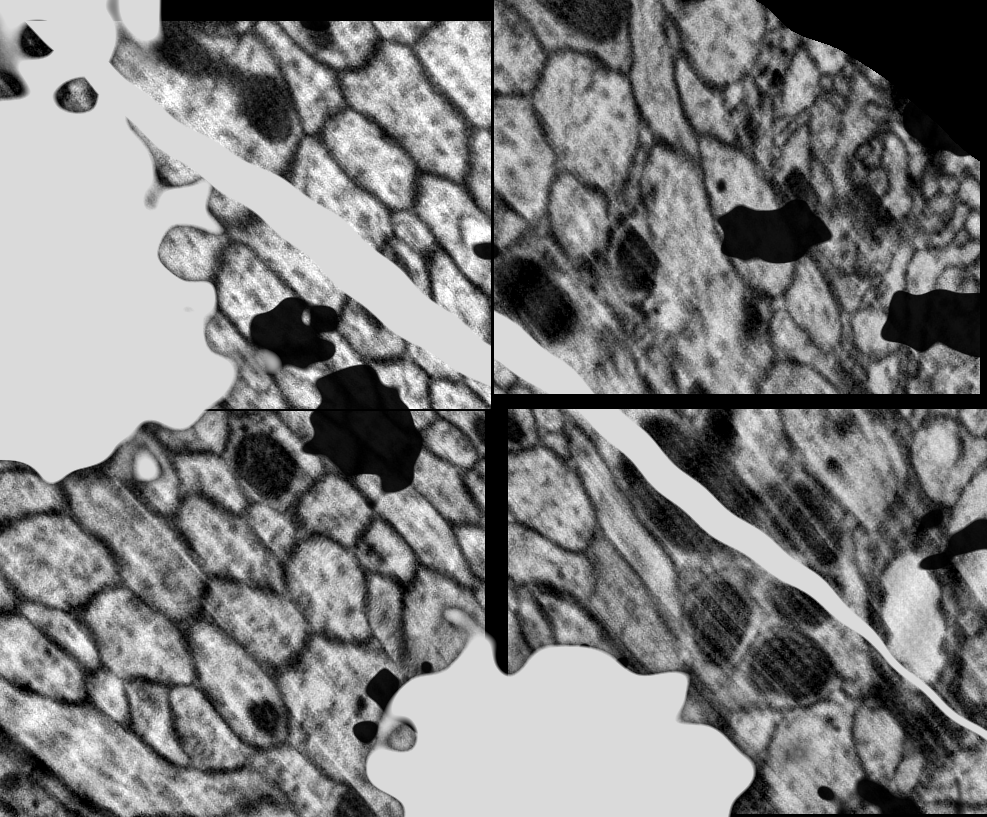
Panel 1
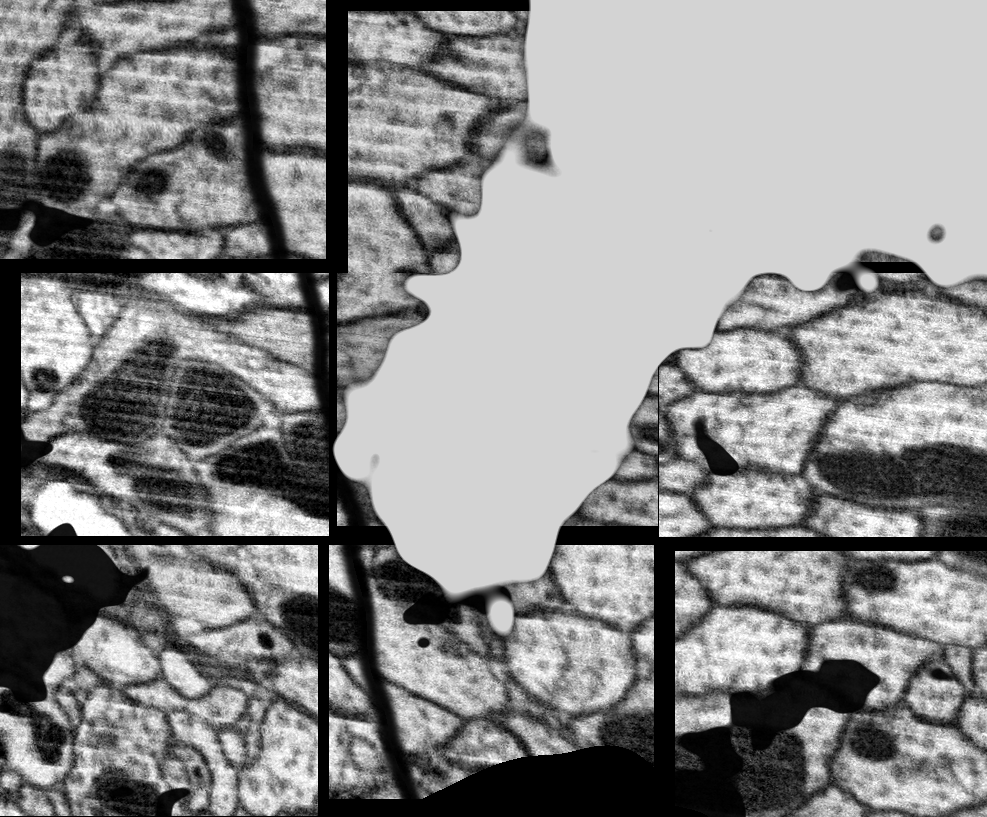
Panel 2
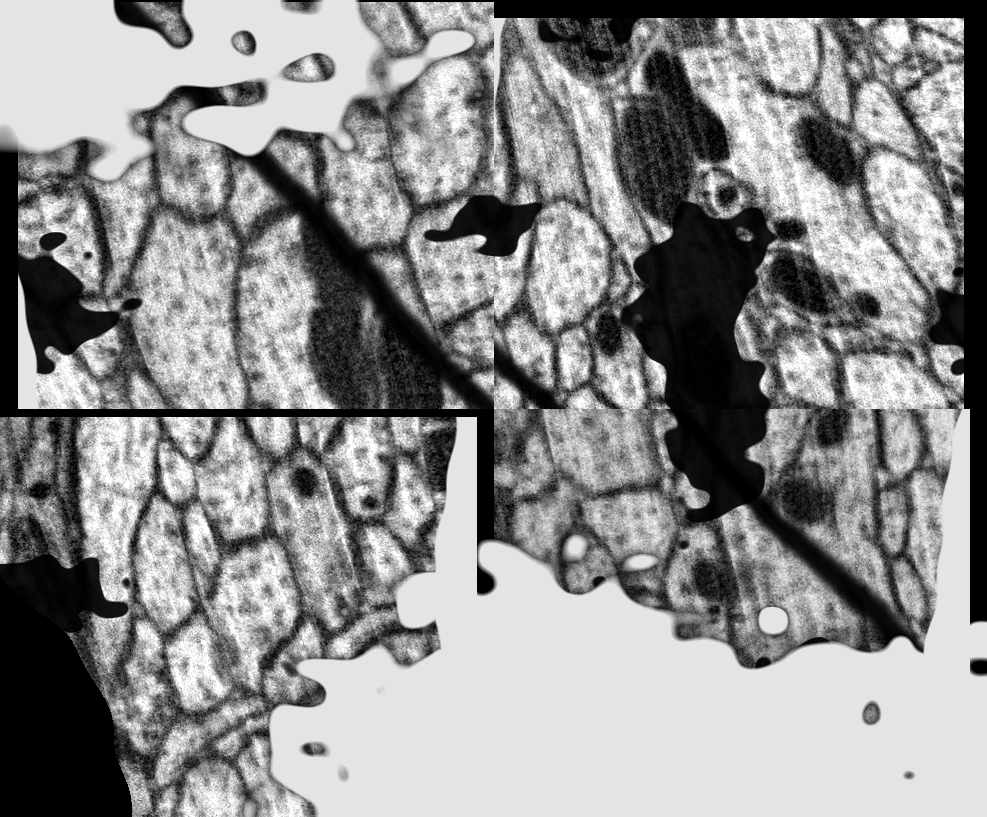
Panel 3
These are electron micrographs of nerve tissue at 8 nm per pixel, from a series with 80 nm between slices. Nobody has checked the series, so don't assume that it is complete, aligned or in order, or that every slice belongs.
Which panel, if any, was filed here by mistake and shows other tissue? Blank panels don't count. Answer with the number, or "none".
none

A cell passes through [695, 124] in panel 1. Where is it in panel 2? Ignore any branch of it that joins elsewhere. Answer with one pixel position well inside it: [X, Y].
[483, 745]

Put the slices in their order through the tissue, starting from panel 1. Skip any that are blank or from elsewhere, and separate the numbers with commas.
1, 3, 2

